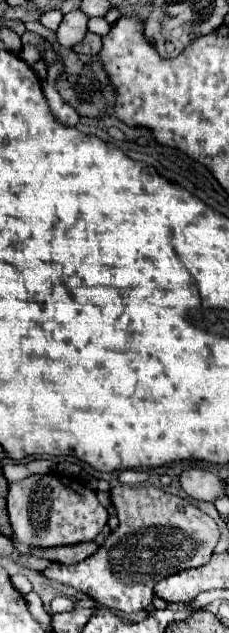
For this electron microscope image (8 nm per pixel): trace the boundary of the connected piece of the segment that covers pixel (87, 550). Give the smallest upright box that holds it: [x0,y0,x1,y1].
[31,541,97,565]

